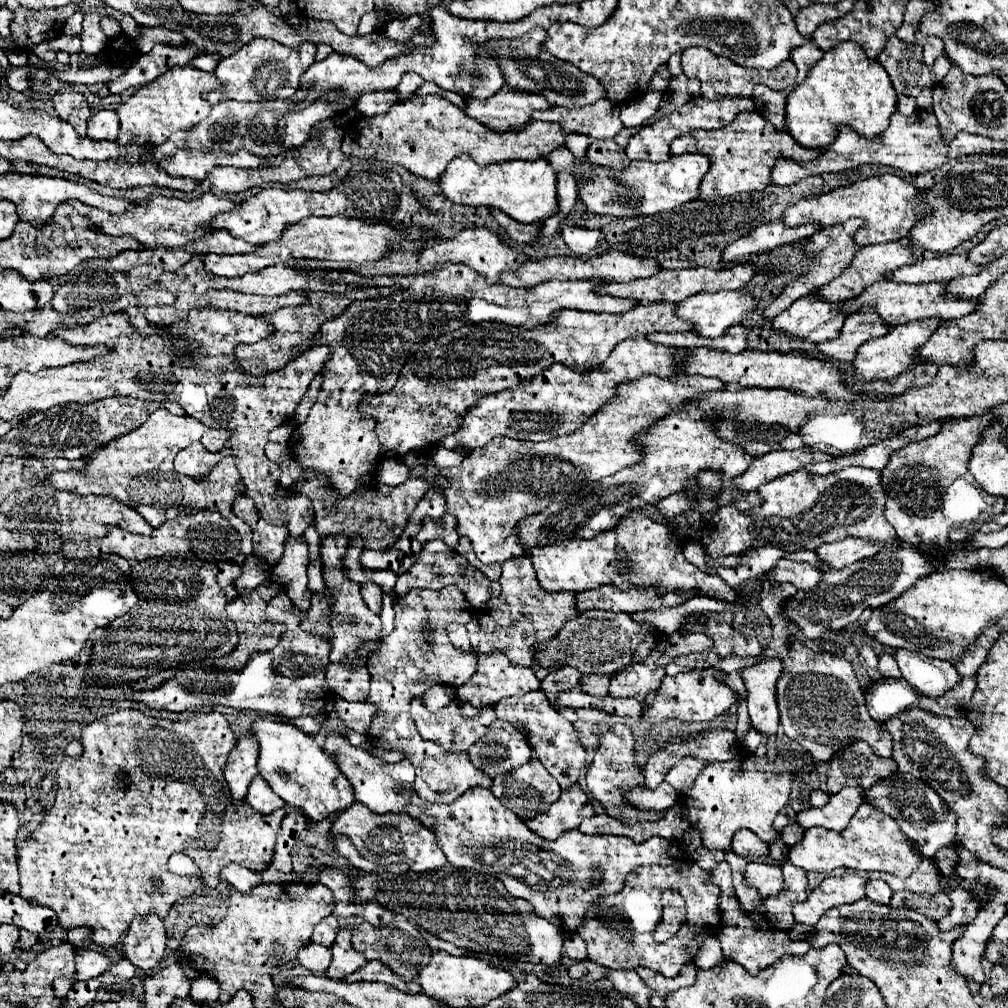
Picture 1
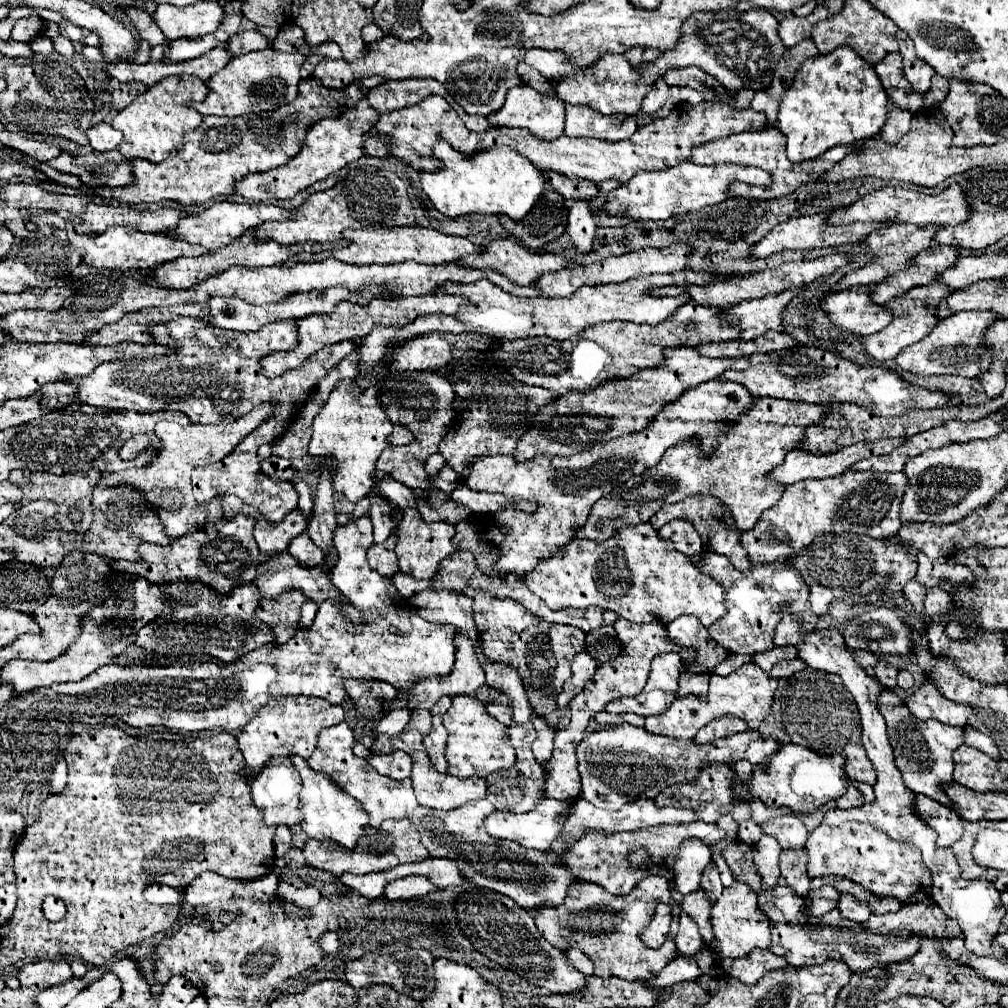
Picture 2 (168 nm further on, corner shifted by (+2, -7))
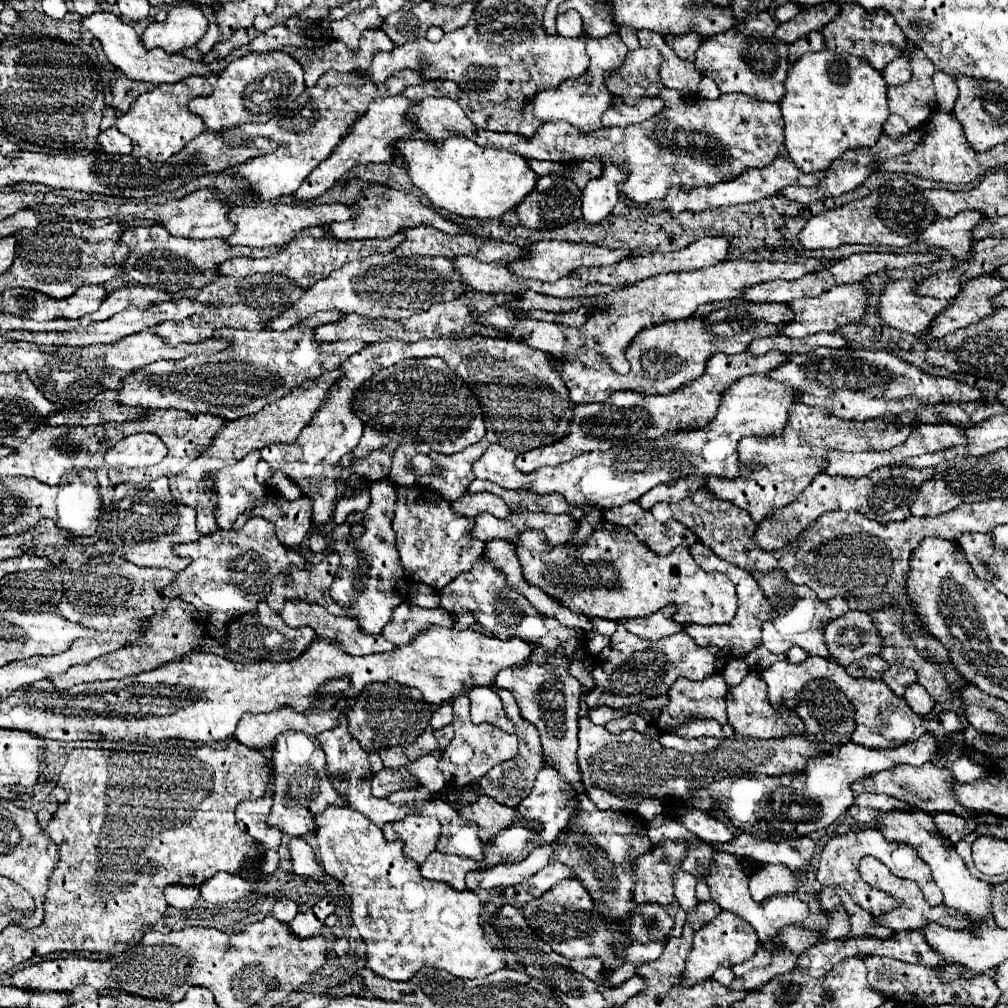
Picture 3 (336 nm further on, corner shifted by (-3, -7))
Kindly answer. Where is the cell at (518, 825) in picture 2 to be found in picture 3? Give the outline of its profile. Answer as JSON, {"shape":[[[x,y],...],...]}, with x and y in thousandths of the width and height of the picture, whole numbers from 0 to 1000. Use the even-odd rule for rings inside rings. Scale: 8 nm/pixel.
{"shape":[[[474,791],[470,797],[456,803],[458,813],[472,814],[476,820],[476,832],[488,836],[488,832],[512,813],[512,803],[496,799],[488,791]]]}

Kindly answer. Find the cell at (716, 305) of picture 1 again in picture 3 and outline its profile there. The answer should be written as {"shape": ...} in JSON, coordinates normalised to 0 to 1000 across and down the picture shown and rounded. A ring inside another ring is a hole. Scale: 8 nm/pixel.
{"shape":[[[847,281],[847,283],[825,285],[825,289],[819,289],[813,295],[788,297],[786,301],[782,301],[782,305],[786,305],[786,309],[788,309],[788,316],[786,316],[786,320],[778,320],[778,324],[774,324],[774,330],[782,332],[782,334],[800,334],[800,332],[813,330],[813,328],[827,328],[831,322],[851,318],[857,313],[857,307],[861,301],[859,291],[861,289],[855,281]]]}

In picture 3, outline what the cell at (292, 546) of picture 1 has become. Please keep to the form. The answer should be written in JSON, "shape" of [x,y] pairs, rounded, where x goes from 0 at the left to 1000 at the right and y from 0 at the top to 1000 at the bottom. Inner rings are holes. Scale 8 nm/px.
{"shape":[[[312,527],[306,535],[306,541],[308,541],[308,547],[319,549],[319,547],[323,547],[323,533],[317,527]]]}

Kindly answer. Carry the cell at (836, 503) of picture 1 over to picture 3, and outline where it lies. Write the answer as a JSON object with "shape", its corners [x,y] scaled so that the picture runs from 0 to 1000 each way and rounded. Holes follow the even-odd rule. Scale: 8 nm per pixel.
{"shape":[[[873,463],[865,467],[865,471],[857,471],[853,475],[845,473],[823,473],[823,471],[810,471],[806,479],[794,489],[784,501],[766,507],[750,525],[750,543],[758,543],[760,547],[774,545],[790,535],[804,519],[810,517],[812,511],[819,507],[847,507],[871,519],[883,517],[897,517],[903,513],[903,501],[909,495],[911,483],[927,473],[925,465],[905,465],[905,463]]]}

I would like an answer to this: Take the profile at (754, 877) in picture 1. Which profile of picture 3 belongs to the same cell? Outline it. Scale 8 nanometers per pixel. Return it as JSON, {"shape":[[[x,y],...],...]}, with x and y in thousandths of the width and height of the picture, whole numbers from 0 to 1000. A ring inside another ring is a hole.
{"shape":[[[716,904],[710,912],[706,912],[706,916],[700,916],[694,924],[690,924],[687,945],[677,965],[679,967],[677,975],[688,977],[704,971],[712,959],[726,959],[736,953],[742,953],[750,945],[752,938],[754,934],[750,932],[750,924],[746,924],[746,918],[738,916],[738,912],[734,912],[732,908],[726,908],[726,904]]]}

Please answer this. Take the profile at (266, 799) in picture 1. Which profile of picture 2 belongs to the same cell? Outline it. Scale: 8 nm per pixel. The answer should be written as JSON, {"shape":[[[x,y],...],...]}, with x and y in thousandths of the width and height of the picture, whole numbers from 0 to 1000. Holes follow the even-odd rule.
{"shape":[[[271,751],[265,755],[263,763],[249,775],[249,787],[251,795],[261,805],[265,818],[297,818],[299,816],[299,805],[297,805],[297,785],[299,785],[299,771],[287,751]]]}

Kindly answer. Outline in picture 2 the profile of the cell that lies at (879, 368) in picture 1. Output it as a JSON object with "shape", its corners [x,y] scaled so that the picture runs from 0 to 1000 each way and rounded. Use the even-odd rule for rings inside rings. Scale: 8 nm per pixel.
{"shape":[[[971,309],[971,311],[947,311],[943,314],[934,316],[932,324],[920,332],[920,336],[908,340],[908,344],[896,346],[890,354],[888,360],[896,364],[900,370],[908,372],[953,372],[953,374],[971,374],[975,368],[983,366],[985,358],[985,348],[977,340],[977,328],[981,322],[985,322],[991,316],[991,313],[981,311],[981,309]]]}

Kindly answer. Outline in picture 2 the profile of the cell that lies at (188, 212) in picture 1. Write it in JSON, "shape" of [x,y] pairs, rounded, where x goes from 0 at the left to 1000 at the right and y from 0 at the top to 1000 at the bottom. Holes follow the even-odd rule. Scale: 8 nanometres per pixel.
{"shape":[[[215,199],[211,201],[207,207],[203,207],[197,213],[188,213],[184,217],[178,219],[178,225],[174,229],[168,229],[166,233],[170,235],[178,235],[180,239],[186,241],[195,241],[201,243],[205,249],[215,249],[227,241],[231,241],[235,235],[239,235],[241,231],[245,231],[247,227],[257,225],[259,221],[265,219],[283,219],[289,215],[289,209],[283,209],[275,203],[245,203],[245,201],[229,201],[229,199]]]}

